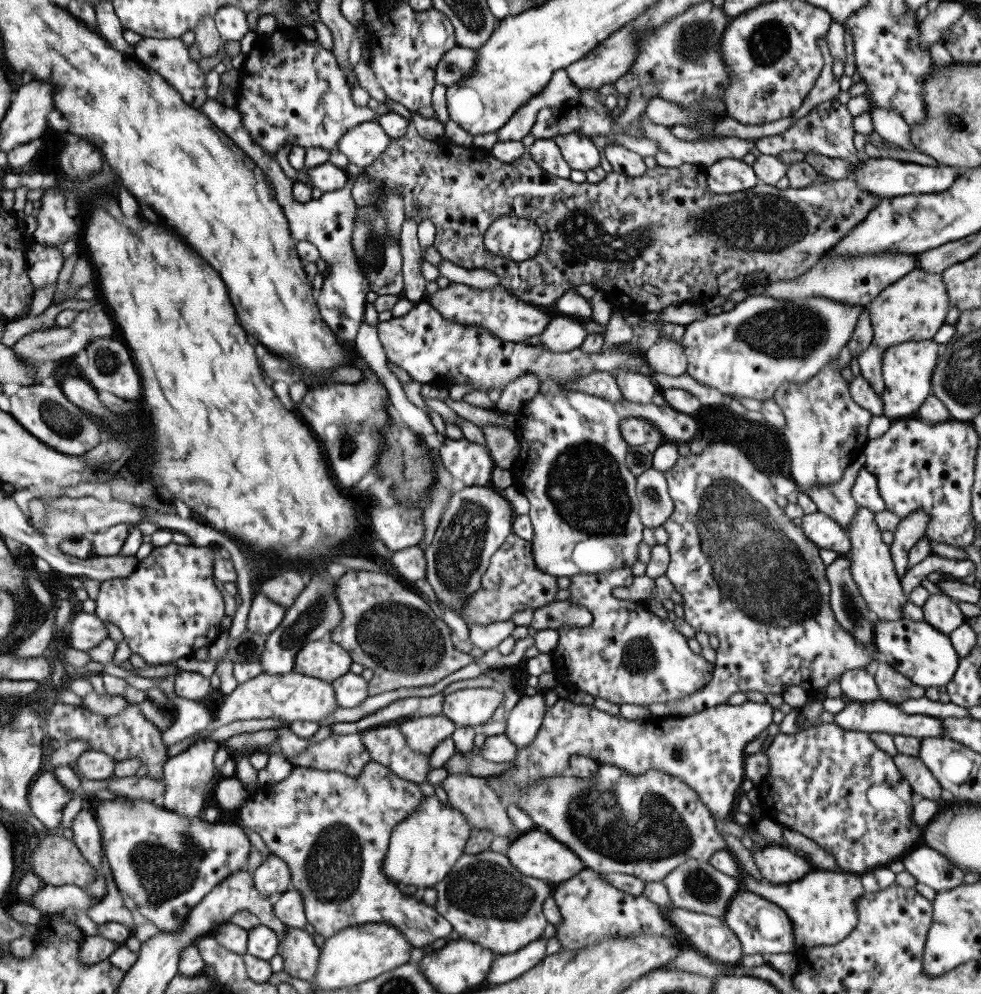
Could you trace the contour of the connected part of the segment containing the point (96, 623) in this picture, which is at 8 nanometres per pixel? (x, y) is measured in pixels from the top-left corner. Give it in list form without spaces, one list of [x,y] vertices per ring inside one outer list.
[[[79,613],[69,622],[65,642],[67,642],[67,647],[88,651],[109,636],[106,630],[106,624],[96,618],[93,613]]]

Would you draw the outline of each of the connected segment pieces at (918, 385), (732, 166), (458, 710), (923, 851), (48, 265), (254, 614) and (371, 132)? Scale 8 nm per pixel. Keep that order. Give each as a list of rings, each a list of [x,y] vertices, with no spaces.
[[[927,339],[901,342],[887,347],[882,352],[880,373],[884,385],[880,397],[885,417],[892,420],[898,420],[899,416],[910,418],[929,396],[931,371],[937,360],[937,347],[937,342]]]
[[[721,158],[706,167],[707,188],[715,194],[731,194],[749,190],[759,184],[751,166],[741,159]]]
[[[464,688],[443,696],[441,714],[456,725],[483,725],[503,699],[503,693],[498,688]]]
[[[918,843],[913,846],[901,856],[900,861],[903,863],[904,871],[912,874],[916,882],[921,882],[934,891],[949,890],[963,883],[963,871],[925,844]]]
[[[33,243],[24,257],[27,279],[34,290],[45,289],[56,283],[64,261],[60,247]]]
[[[260,592],[251,599],[246,617],[246,630],[267,635],[281,623],[285,612],[285,608],[270,601]]]
[[[376,121],[362,122],[343,135],[341,150],[349,163],[363,169],[386,150],[390,140]]]

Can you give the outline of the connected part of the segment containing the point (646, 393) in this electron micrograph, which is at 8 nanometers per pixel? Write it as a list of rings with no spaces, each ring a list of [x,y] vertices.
[[[620,371],[614,380],[623,398],[635,403],[651,403],[653,394],[660,391],[653,378],[637,372]]]

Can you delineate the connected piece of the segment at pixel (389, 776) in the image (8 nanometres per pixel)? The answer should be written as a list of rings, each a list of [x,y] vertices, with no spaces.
[[[372,761],[357,777],[341,771],[293,767],[283,780],[260,785],[237,812],[241,824],[257,833],[269,852],[285,861],[290,886],[301,895],[305,920],[313,926],[314,932],[326,939],[345,927],[383,922],[403,932],[407,944],[423,947],[443,942],[452,926],[421,899],[403,895],[400,887],[385,877],[381,867],[391,829],[419,805],[421,797],[423,794],[417,784],[399,778]]]

